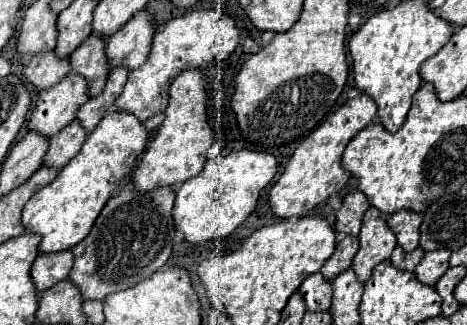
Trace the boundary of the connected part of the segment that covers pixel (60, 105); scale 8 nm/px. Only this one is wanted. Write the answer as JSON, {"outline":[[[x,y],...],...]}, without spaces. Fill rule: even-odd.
{"outline":[[[78,74],[64,76],[56,86],[42,90],[32,110],[28,128],[54,136],[76,118],[76,110],[88,100],[88,82]]]}

